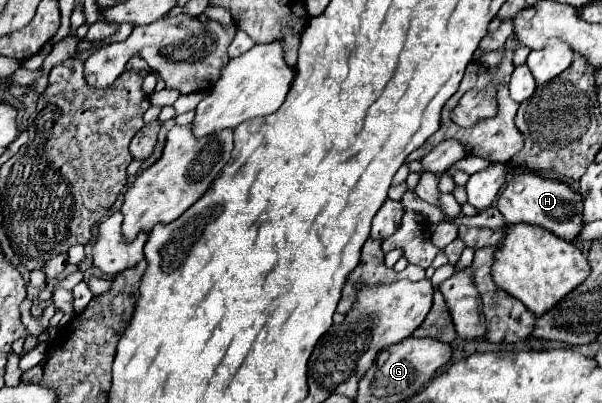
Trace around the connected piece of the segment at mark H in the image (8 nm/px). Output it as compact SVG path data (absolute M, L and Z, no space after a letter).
M523 173L517 175L505 191L497 199L497 209L503 213L503 217L509 223L527 223L527 225L537 225L553 235L573 241L581 229L581 197L577 191L573 191L569 185L553 181L553 179L543 179L535 173Z

